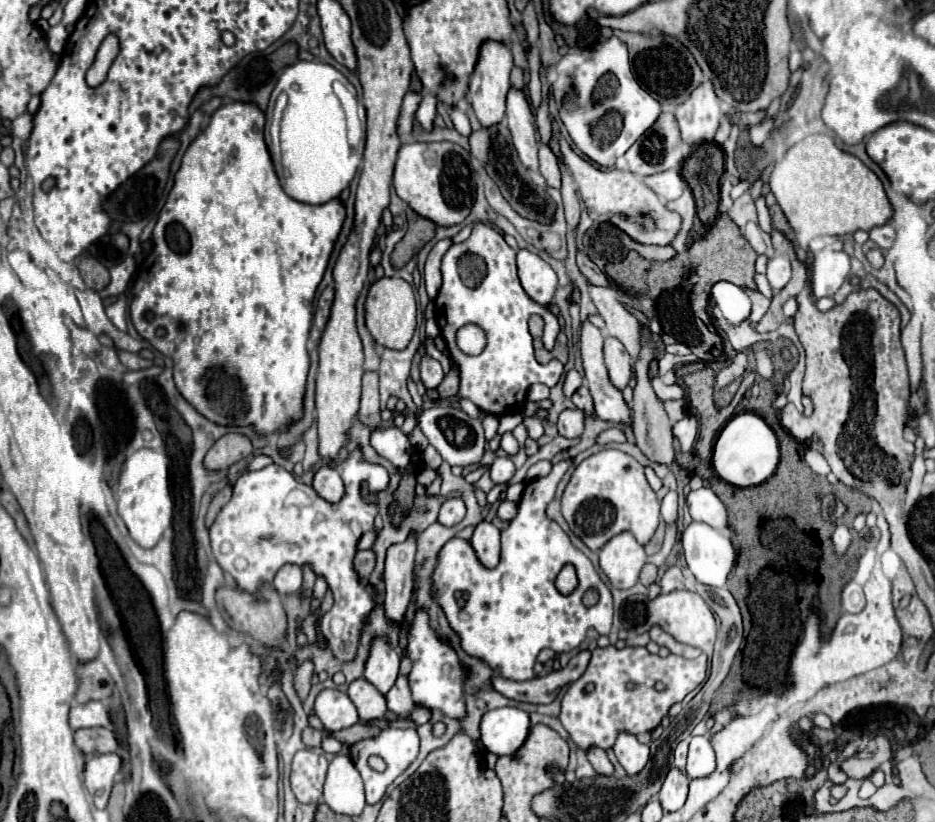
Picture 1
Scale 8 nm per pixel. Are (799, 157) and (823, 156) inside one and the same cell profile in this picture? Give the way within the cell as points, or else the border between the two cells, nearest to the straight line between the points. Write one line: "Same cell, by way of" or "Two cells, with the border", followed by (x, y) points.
Same cell, by way of (811, 163)

